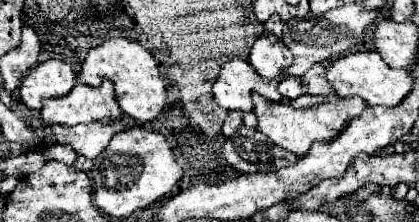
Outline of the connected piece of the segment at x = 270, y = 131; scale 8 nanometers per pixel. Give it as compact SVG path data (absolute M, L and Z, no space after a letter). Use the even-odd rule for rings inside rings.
M252 95L252 103L254 103L254 115L258 119L258 131L264 133L264 137L268 137L268 141L272 141L274 145L284 147L286 151L296 153L298 157L306 155L310 145L314 141L330 141L334 139L342 125L360 115L366 107L364 99L360 97L346 97L346 99L338 99L336 103L322 103L322 105L312 105L306 109L294 109L288 103L276 103L276 101L268 101L260 95Z

